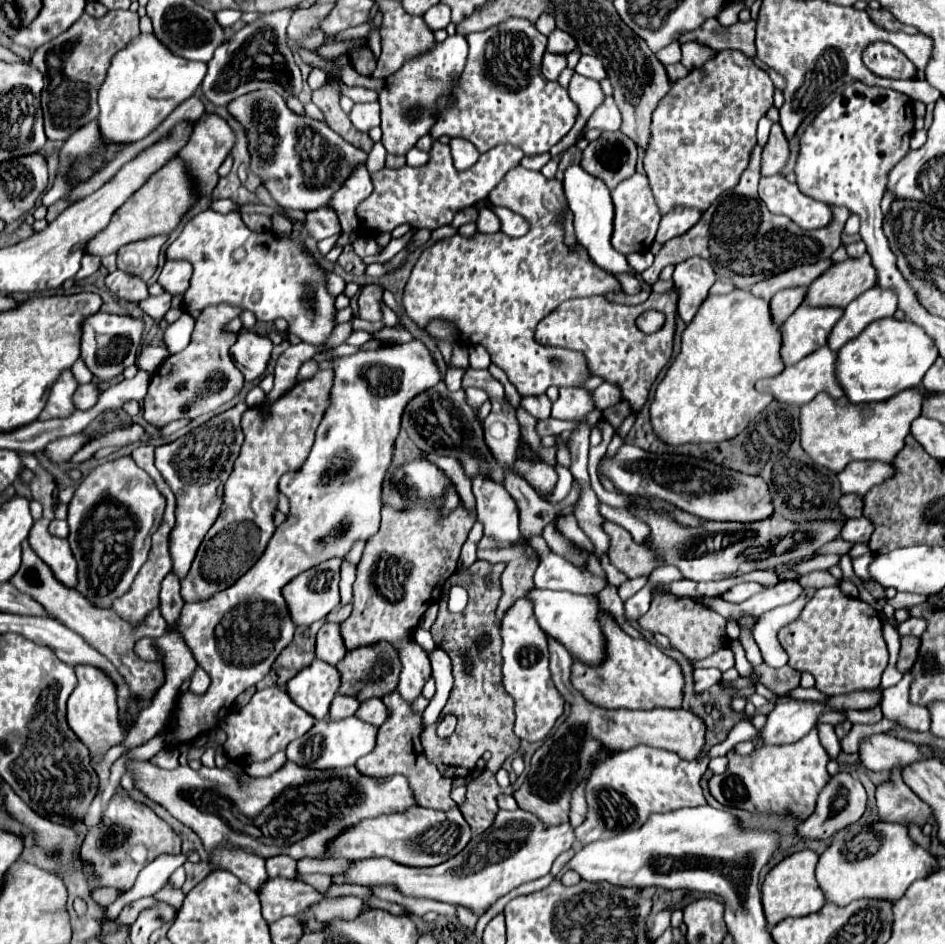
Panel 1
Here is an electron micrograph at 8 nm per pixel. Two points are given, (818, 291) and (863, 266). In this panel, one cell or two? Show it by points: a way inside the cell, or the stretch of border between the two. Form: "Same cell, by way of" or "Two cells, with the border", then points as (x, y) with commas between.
Same cell, by way of (818, 290), (837, 285)

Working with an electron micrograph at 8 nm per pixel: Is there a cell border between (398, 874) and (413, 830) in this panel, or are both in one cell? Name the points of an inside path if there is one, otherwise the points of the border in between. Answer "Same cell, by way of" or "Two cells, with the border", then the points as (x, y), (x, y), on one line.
Two cells, with the border (352, 862), (369, 858), (388, 858), (394, 861), (394, 863), (407, 865), (408, 867), (435, 867), (459, 855), (465, 848)

